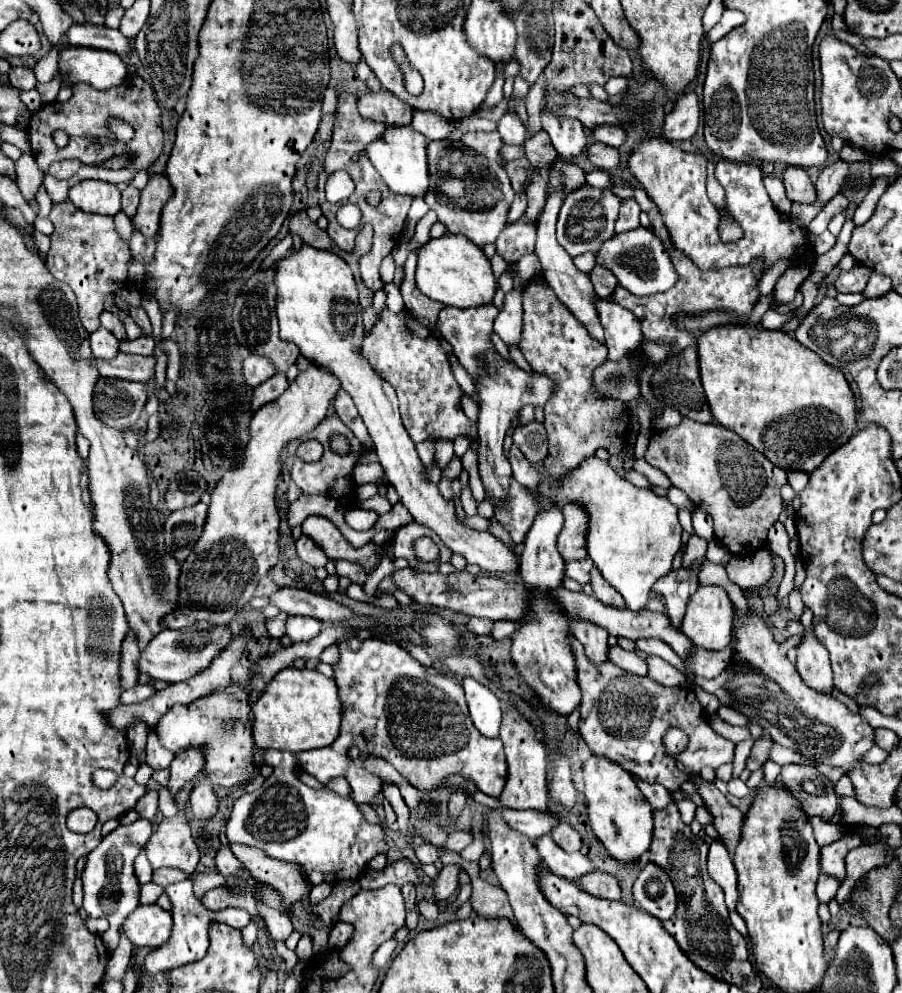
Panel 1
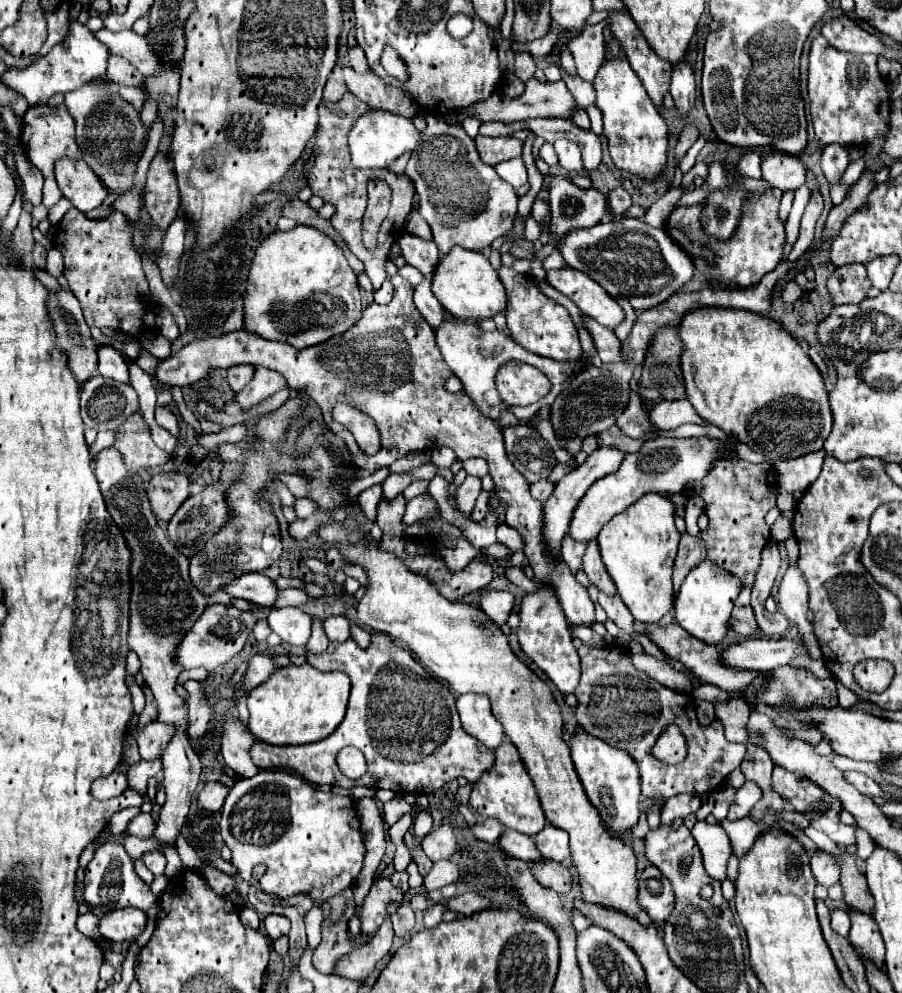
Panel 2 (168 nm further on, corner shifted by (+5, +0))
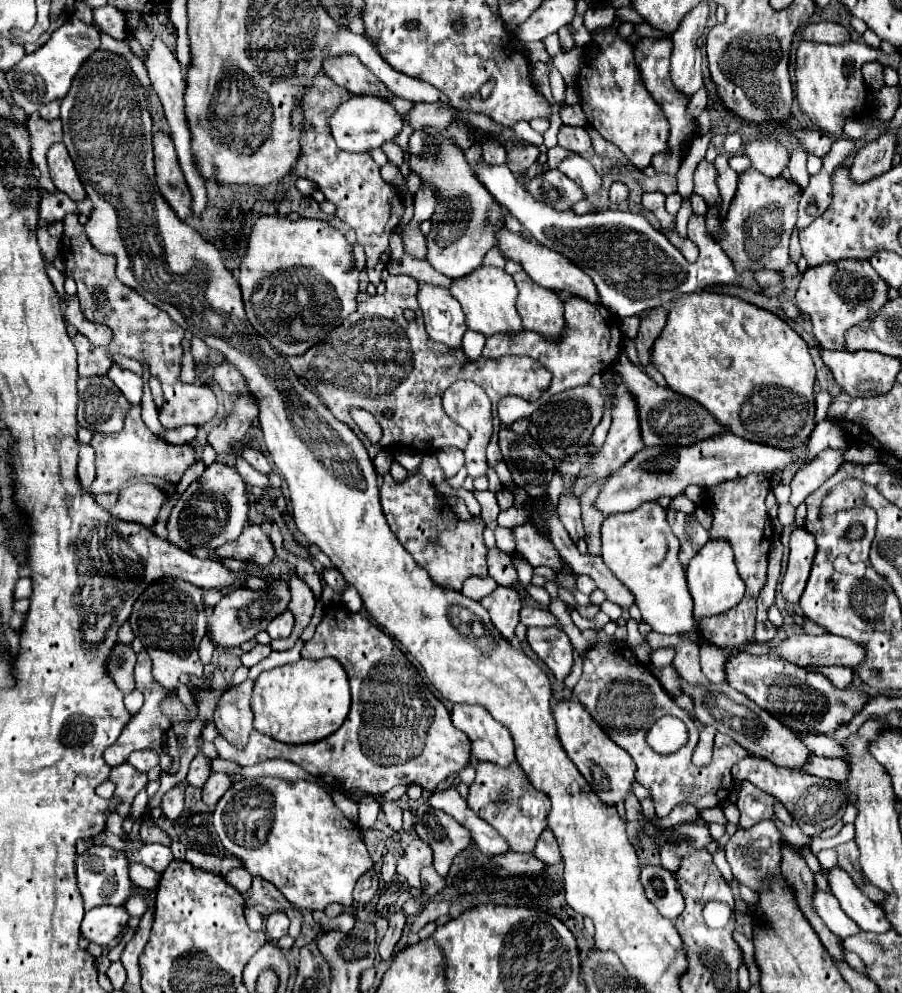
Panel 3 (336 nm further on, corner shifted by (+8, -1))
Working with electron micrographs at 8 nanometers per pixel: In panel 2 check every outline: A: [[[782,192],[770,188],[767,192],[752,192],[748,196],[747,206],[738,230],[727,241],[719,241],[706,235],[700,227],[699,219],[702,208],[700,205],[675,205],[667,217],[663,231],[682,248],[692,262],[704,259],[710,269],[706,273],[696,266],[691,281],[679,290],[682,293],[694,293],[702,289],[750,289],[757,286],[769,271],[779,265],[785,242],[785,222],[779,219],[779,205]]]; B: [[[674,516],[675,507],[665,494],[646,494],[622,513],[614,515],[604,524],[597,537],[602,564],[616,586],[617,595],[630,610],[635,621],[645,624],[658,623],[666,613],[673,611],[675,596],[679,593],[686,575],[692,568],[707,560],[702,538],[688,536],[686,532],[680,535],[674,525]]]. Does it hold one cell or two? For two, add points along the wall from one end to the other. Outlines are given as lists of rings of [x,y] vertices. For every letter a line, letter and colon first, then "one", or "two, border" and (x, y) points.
A: one
B: two, border (681, 535), (670, 575), (672, 591), (675, 595)

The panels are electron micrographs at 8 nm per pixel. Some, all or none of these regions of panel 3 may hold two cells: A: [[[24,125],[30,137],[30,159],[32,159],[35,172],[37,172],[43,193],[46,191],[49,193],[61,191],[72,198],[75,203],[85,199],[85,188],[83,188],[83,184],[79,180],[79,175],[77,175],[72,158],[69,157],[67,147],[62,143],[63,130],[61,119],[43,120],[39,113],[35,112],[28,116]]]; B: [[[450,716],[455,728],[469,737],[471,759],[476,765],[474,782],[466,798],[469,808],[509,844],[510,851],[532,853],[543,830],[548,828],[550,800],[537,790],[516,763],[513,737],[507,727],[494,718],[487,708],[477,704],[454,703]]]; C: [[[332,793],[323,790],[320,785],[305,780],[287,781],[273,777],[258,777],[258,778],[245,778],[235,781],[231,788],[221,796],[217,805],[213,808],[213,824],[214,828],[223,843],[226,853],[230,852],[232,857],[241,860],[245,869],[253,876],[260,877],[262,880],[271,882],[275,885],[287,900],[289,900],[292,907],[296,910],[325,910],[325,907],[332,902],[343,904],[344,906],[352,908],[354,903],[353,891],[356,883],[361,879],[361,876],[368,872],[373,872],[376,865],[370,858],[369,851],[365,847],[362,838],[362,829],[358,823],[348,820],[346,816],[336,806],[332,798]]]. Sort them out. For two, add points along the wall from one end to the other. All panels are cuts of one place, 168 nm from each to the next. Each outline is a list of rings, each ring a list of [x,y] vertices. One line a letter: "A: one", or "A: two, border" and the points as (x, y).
A: two, border (61, 142), (53, 143), (46, 151), (45, 156), (49, 176), (56, 190)
B: two, border (474, 762), (485, 761), (502, 766), (515, 763)
C: one

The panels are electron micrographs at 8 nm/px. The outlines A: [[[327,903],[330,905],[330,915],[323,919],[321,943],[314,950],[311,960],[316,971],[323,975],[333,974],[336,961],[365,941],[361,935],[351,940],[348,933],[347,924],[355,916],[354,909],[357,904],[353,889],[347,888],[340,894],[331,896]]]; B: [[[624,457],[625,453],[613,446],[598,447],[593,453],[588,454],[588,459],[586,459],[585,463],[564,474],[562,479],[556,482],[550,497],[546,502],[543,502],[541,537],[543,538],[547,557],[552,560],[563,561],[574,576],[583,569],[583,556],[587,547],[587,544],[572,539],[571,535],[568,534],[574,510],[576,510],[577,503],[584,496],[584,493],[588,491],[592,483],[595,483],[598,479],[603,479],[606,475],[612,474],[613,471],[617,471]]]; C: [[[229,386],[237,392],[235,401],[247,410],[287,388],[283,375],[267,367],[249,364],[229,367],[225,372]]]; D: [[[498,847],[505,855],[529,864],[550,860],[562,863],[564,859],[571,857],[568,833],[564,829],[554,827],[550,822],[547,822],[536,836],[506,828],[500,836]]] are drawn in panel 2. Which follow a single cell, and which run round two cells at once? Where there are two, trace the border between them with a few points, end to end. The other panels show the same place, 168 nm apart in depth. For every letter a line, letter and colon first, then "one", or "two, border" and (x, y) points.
A: one
B: two, border (567, 531), (560, 543), (561, 559)
C: two, border (255, 368), (252, 378), (237, 392)
D: two, border (534, 836), (533, 840), (538, 850), (545, 857), (551, 859)

